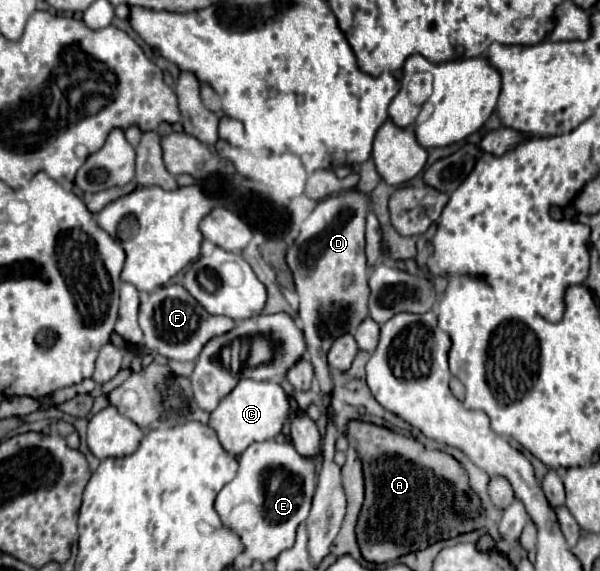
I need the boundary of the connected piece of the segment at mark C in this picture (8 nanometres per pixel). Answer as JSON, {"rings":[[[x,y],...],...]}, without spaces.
{"rings":[[[245,378],[223,398],[223,404],[211,412],[209,426],[217,432],[221,446],[229,454],[239,456],[253,442],[275,440],[281,434],[283,424],[289,420],[289,412],[289,396],[279,382],[257,382]]]}

